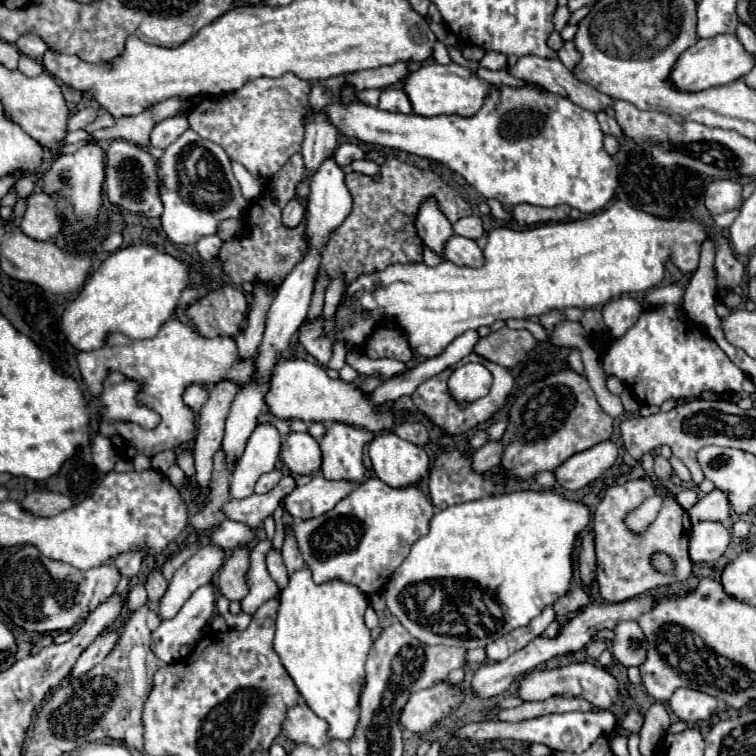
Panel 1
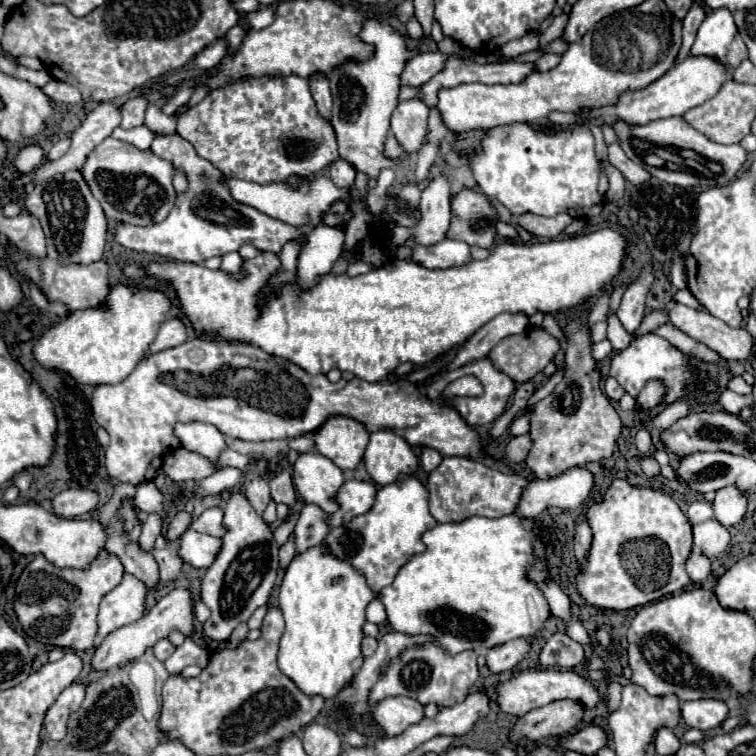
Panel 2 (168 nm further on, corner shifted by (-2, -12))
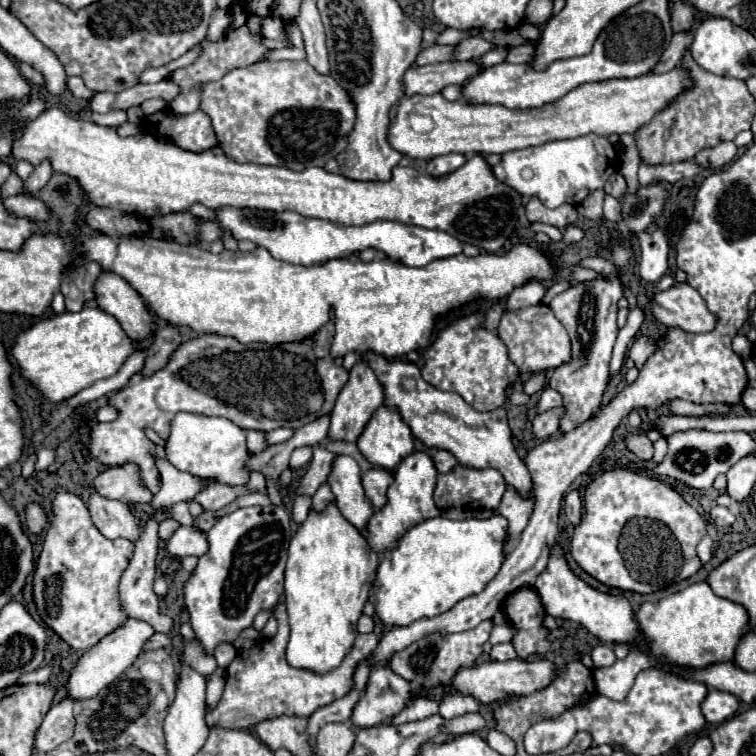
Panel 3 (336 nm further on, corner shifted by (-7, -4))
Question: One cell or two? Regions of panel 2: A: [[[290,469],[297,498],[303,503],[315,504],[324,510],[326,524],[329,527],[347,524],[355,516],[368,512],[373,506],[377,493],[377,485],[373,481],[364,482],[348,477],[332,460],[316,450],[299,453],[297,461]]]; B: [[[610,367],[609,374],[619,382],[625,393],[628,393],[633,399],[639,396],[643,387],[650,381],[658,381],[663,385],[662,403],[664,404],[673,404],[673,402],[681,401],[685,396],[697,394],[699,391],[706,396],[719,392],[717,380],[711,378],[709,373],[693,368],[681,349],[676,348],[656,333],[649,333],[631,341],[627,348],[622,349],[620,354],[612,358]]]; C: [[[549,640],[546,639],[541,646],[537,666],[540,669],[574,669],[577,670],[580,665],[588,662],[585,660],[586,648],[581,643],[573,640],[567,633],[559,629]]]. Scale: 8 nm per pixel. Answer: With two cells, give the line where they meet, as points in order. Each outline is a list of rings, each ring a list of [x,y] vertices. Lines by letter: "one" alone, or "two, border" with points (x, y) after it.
A: two, border (348, 477), (331, 497), (337, 504), (337, 507), (334, 511), (326, 513)
B: one
C: one

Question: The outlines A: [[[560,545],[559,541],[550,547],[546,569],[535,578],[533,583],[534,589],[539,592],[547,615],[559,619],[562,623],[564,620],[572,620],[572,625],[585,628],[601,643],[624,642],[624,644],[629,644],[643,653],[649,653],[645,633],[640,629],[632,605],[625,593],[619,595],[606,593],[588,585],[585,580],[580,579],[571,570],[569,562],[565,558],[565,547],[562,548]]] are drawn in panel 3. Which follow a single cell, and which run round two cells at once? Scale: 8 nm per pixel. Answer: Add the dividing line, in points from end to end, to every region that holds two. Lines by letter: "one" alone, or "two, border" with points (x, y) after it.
A: one

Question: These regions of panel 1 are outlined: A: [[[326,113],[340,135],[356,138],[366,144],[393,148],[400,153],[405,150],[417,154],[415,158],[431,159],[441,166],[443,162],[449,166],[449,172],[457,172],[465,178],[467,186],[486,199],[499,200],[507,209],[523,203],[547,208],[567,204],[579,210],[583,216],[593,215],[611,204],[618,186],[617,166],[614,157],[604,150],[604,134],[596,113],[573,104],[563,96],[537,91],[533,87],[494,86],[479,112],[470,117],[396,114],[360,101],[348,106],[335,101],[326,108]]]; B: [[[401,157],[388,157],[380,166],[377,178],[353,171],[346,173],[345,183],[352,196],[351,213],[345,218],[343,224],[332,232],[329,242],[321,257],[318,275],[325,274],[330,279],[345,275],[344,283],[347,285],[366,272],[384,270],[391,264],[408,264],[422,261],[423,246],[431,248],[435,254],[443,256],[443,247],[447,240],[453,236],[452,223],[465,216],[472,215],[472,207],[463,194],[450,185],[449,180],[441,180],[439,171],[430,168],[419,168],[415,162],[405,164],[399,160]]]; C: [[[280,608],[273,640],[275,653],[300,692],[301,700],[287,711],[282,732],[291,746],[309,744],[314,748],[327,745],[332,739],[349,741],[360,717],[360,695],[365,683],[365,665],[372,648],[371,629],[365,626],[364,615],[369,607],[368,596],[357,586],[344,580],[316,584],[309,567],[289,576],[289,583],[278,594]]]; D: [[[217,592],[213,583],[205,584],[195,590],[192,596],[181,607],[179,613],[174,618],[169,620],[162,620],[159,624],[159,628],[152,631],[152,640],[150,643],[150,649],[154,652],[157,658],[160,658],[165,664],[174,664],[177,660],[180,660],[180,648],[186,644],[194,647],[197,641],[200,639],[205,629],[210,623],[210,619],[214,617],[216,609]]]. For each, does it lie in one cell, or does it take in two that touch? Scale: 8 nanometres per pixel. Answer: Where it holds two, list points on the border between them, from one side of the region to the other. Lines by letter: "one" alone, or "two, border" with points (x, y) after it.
A: one
B: two, border (452, 222), (438, 208), (436, 200), (427, 197), (414, 216), (416, 234), (424, 245)
C: two, border (301, 700), (325, 721), (328, 726), (327, 733), (331, 739)
D: one

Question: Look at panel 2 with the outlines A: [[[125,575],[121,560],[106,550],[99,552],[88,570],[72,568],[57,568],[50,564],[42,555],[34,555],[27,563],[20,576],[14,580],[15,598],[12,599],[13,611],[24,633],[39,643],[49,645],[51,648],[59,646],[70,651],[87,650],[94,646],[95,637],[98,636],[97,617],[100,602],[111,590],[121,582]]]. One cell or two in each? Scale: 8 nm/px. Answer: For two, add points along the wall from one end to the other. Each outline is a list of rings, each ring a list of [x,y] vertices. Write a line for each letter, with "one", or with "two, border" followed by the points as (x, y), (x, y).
A: one

